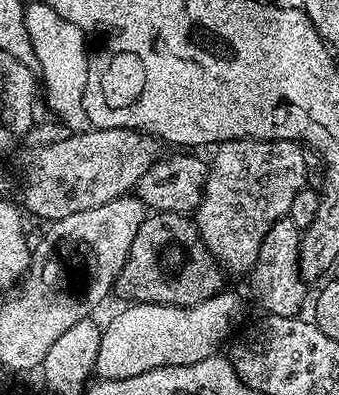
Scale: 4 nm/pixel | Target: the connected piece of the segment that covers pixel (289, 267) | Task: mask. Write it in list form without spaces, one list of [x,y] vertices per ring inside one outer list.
[[[288,217],[277,220],[265,240],[261,240],[261,252],[257,252],[255,266],[249,271],[251,290],[255,298],[264,306],[266,313],[283,317],[296,317],[300,313],[303,301],[307,298],[307,286],[299,272],[299,240],[301,231]]]

